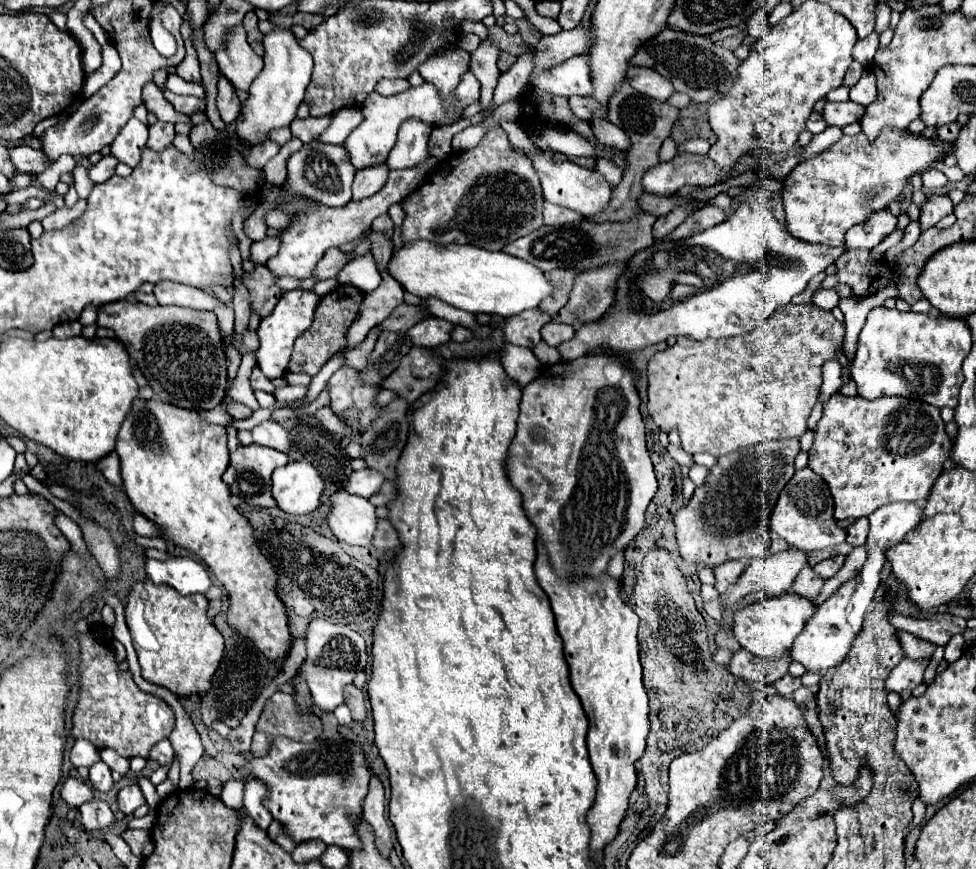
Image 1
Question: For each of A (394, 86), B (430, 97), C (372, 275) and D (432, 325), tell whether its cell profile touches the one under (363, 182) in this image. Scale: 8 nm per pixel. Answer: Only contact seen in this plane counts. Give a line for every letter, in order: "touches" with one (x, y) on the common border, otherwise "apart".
A: apart
B: touches (371, 165)
C: apart
D: apart

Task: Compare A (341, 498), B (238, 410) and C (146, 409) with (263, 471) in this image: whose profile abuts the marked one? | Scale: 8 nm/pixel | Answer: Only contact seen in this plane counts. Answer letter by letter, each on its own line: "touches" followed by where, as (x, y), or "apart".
A: apart
B: apart
C: touches (223, 474)

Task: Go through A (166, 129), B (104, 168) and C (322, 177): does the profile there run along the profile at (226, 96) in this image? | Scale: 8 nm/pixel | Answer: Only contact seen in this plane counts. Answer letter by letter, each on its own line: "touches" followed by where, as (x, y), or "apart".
A: apart
B: apart
C: apart

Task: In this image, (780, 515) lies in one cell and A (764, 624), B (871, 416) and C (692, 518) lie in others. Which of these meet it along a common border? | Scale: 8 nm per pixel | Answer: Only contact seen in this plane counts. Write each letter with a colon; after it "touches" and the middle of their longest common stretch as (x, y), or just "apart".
A: apart
B: touches (829, 489)
C: touches (777, 500)

